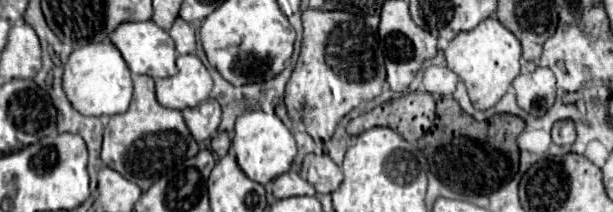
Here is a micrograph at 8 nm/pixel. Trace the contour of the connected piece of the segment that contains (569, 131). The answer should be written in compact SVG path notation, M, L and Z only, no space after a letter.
M559 120L555 122L553 130L551 130L551 138L555 144L565 146L565 144L573 144L575 142L575 128L571 120Z

